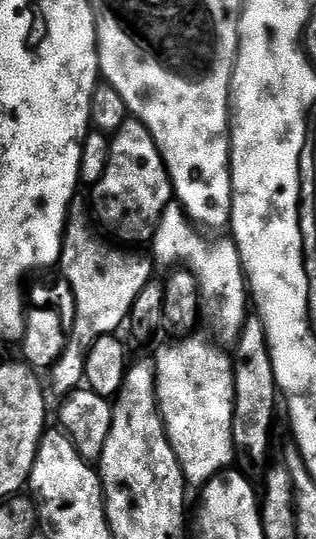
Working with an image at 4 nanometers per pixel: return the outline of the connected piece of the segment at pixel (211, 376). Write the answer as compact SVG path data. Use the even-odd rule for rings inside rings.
M186 334L174 338L171 344L162 344L152 356L156 366L156 394L158 409L172 446L176 462L184 474L187 485L207 484L216 474L227 471L235 463L236 453L232 442L232 418L234 417L234 361L231 353L217 348L210 340L201 340L198 334Z

